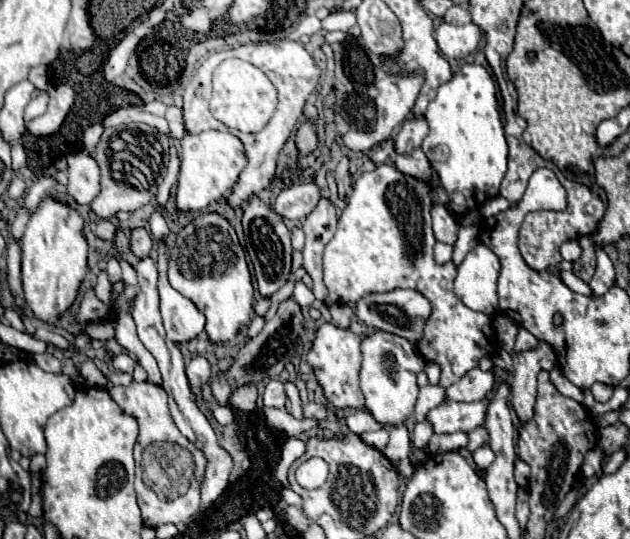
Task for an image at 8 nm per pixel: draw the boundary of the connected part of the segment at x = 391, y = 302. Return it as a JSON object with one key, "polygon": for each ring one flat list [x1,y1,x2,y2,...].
{"polygon":[[394,289,388,293,370,293,370,295,362,297,360,301,356,301,356,315,366,325,370,325,374,329,390,331,394,335,400,335,414,345,424,337,424,327,426,327,430,313,432,313,430,301,414,289]]}

